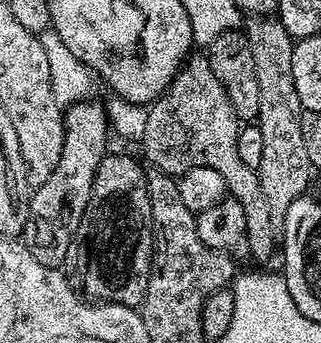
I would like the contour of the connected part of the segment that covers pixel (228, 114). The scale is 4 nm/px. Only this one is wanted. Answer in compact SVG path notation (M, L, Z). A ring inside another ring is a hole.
M189 55L181 63L180 71L168 84L168 89L147 105L143 159L148 159L155 171L177 178L198 166L210 166L210 170L218 170L231 199L237 200L246 214L248 256L251 259L268 260L272 251L278 248L278 228L271 220L266 194L262 194L262 182L258 182L256 170L246 166L238 154L241 121L230 106L222 82L214 78L207 55L196 55Z

